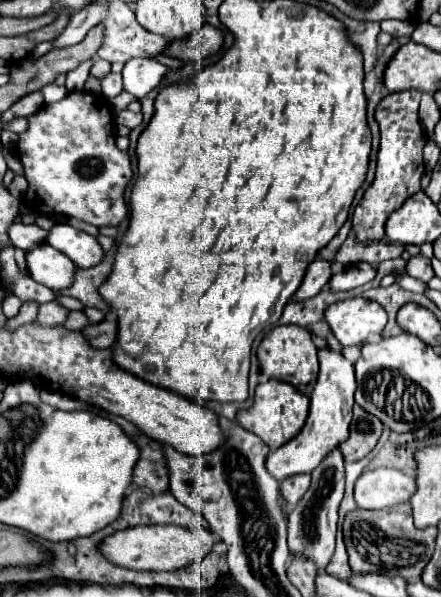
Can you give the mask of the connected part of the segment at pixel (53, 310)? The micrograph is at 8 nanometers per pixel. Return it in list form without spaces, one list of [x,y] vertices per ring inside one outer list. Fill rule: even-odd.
[[[56,298],[52,302],[46,302],[46,304],[40,304],[40,310],[38,310],[38,318],[40,322],[44,322],[46,326],[56,326],[56,324],[62,324],[66,318],[68,318],[70,310],[64,308]]]

